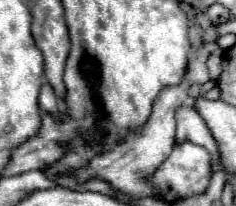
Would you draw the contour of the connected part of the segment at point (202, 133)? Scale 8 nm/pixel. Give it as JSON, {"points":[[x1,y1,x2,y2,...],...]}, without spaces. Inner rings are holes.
{"points":[[180,107,180,111,176,111,176,141,188,141,188,139,196,145,206,147,212,153,212,171,220,169,216,141,208,131,208,127,204,125,204,119,200,119,196,109]]}

